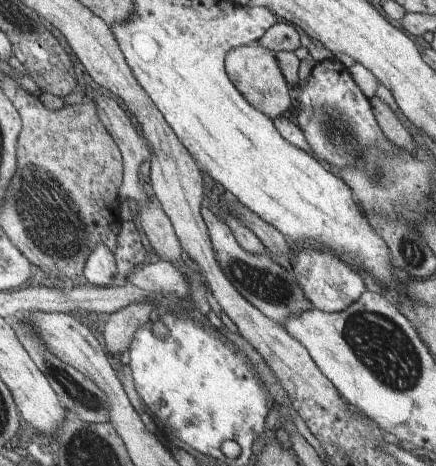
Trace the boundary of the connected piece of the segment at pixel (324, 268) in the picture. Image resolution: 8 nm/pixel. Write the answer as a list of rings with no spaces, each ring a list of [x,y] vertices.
[[[304,246],[297,252],[292,272],[302,287],[312,307],[324,312],[340,312],[355,304],[367,289],[361,271],[343,257],[321,247]]]

